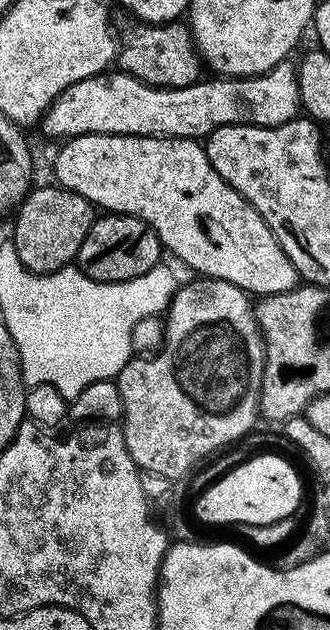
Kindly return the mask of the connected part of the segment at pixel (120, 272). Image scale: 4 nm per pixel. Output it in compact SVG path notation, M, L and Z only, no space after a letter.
M104 213L92 221L89 232L79 249L77 265L81 273L98 282L124 282L137 276L145 276L160 265L165 251L157 232L137 216Z

